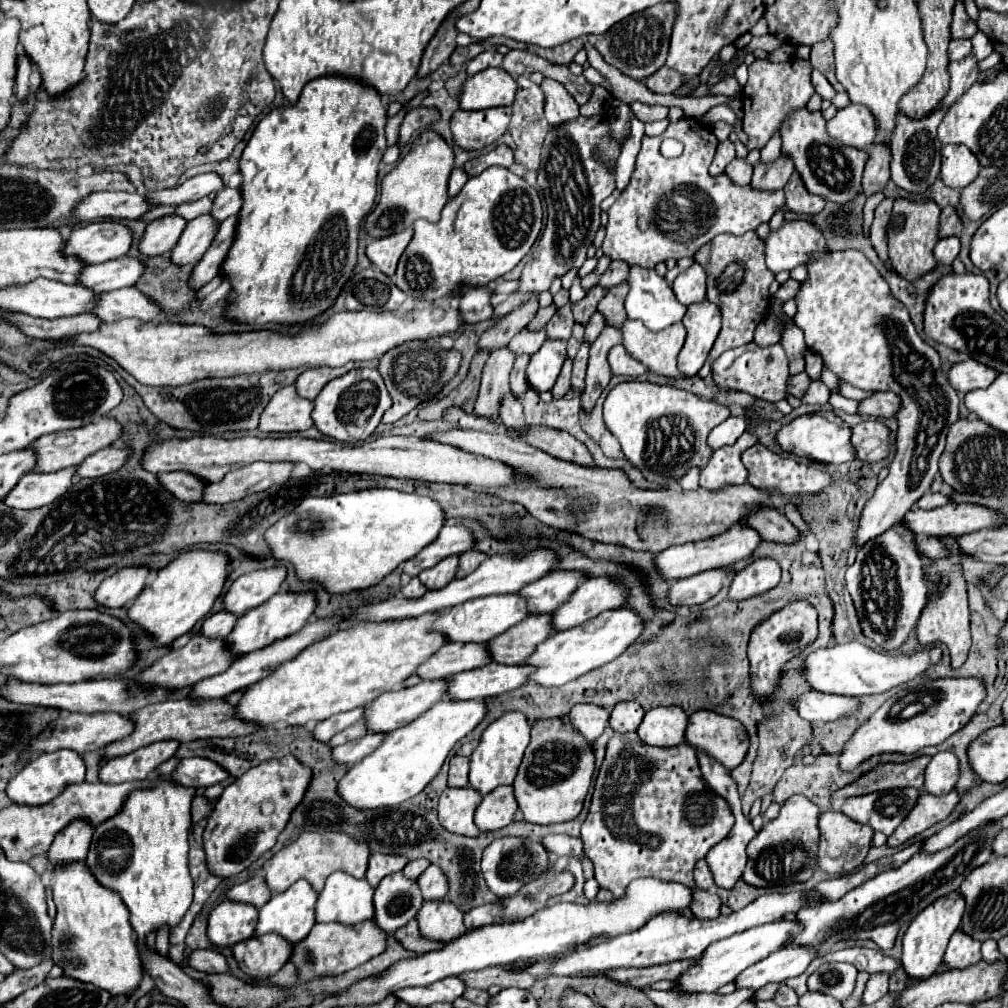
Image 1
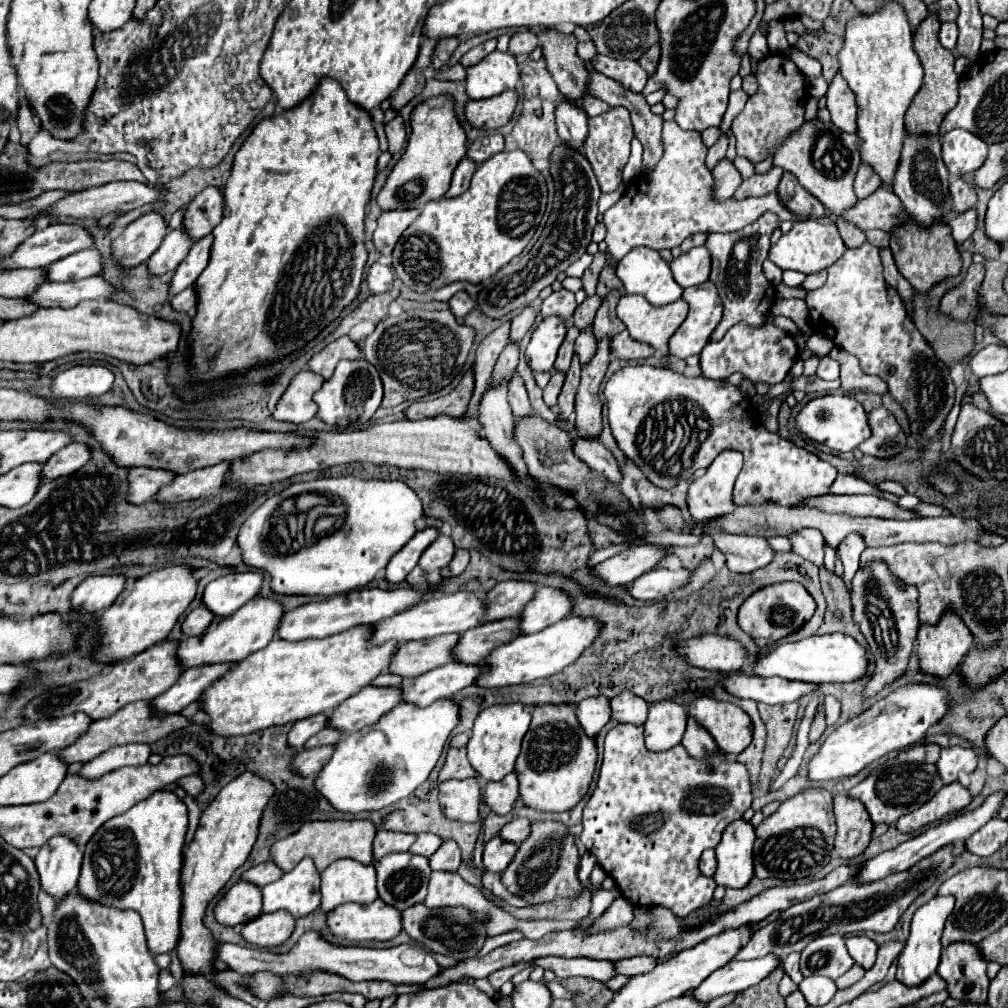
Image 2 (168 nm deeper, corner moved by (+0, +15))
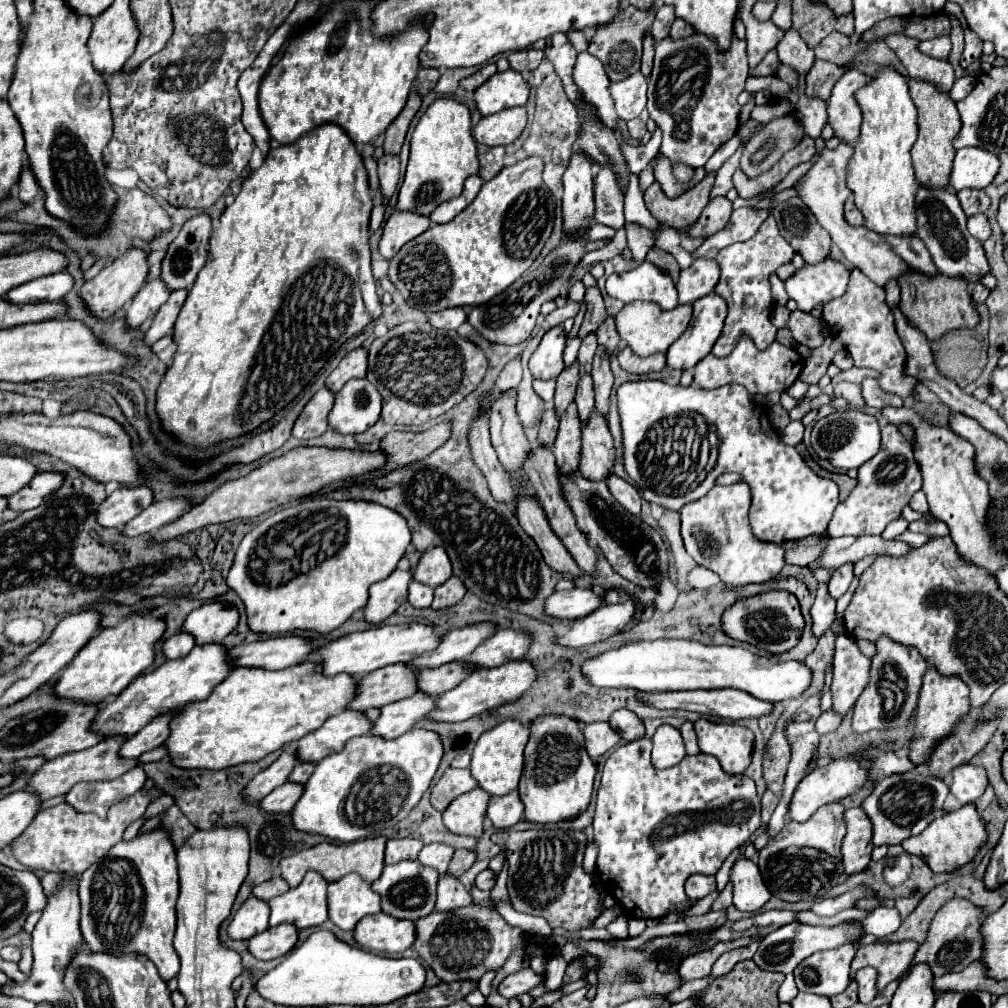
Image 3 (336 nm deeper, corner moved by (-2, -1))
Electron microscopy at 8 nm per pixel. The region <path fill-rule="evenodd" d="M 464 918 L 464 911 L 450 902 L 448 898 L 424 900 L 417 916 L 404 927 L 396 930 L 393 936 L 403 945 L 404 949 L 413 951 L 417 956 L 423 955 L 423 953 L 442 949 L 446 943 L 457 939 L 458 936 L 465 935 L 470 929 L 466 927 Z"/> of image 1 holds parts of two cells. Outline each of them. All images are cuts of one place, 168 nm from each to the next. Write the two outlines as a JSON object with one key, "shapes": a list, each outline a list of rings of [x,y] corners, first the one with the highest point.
{"shapes":[[[[448,898],[424,900],[415,917],[424,938],[449,943],[470,930],[465,925],[465,913]]],[[[416,918],[409,921],[408,924],[404,925],[401,929],[396,930],[393,936],[403,945],[404,949],[413,951],[417,956],[442,949],[442,946],[445,946],[444,943],[424,938],[424,936],[420,934],[419,923]]]]}

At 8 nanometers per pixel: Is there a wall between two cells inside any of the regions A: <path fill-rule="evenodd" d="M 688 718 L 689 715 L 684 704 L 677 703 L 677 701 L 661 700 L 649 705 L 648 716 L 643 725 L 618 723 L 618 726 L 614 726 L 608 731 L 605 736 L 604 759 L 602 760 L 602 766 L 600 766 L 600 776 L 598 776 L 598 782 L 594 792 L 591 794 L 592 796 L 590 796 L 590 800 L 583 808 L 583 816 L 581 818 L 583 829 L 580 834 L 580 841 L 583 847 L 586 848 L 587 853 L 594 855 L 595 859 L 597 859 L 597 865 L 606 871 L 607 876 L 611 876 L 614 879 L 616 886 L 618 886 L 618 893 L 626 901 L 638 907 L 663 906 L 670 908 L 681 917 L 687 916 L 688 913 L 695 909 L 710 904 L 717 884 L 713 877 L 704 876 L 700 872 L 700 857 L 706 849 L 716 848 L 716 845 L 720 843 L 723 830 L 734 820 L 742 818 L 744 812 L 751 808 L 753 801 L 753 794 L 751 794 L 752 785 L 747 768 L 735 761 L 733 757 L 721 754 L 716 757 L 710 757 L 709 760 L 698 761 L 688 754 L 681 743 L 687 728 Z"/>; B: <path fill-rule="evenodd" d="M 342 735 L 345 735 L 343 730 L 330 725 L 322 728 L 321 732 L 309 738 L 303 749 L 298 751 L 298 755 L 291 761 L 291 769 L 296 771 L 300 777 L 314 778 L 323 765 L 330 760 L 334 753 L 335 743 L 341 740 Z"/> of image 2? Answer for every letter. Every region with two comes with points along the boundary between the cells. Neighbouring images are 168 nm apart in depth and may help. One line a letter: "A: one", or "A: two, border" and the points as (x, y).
A: two, border (643, 725), (644, 744), (653, 751), (662, 751), (680, 743)
B: two, border (334, 744), (325, 743), (320, 746), (303, 749)

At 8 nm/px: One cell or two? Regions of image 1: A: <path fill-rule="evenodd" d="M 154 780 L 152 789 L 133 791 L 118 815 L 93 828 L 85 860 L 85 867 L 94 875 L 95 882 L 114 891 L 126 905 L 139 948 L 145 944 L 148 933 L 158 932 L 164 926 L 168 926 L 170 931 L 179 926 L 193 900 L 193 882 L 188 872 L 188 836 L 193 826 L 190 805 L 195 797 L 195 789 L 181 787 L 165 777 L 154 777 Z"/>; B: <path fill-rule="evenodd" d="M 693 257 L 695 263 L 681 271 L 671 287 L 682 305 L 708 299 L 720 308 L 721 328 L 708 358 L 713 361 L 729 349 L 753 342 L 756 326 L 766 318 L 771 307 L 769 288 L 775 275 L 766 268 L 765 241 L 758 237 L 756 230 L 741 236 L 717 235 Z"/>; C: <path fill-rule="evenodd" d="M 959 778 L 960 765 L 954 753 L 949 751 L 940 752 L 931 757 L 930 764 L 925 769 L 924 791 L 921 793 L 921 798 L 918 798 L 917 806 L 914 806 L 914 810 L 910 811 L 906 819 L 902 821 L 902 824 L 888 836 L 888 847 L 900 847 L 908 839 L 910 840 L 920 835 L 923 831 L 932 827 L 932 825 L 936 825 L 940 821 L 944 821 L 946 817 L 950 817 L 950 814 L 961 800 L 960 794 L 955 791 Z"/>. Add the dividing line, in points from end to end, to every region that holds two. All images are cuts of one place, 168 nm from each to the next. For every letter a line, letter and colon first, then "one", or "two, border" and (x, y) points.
A: one
B: two, border (695, 263), (703, 269), (706, 276), (706, 298)
C: two, border (954, 790), (952, 789), (940, 795), (924, 791)

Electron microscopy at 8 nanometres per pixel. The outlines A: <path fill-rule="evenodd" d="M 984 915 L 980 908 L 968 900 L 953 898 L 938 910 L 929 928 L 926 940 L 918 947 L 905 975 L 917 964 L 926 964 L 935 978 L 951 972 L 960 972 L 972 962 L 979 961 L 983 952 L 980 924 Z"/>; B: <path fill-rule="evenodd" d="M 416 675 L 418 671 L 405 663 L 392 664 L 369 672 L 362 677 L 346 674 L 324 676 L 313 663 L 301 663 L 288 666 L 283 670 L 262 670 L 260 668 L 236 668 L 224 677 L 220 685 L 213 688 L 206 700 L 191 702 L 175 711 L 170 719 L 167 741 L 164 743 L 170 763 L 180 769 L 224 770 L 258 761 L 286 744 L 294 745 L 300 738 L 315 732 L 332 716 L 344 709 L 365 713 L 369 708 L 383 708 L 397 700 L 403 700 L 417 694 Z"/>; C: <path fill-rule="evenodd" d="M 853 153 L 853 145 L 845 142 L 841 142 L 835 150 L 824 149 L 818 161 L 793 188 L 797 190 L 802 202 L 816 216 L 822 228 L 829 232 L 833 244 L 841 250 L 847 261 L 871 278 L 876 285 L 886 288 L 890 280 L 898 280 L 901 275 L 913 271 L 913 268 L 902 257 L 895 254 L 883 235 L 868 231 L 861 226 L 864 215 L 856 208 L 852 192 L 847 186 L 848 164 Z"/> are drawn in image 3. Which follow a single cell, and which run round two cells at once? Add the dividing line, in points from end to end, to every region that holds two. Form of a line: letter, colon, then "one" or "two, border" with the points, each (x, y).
A: one
B: two, border (356, 678), (353, 696), (345, 706), (346, 708)
C: two, border (851, 195), (845, 200), (843, 217), (850, 224), (860, 226)

